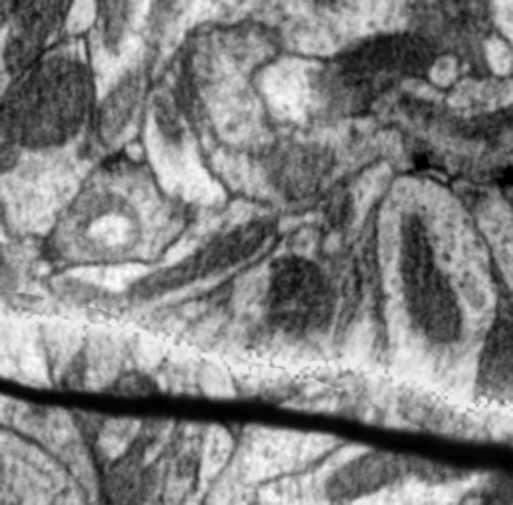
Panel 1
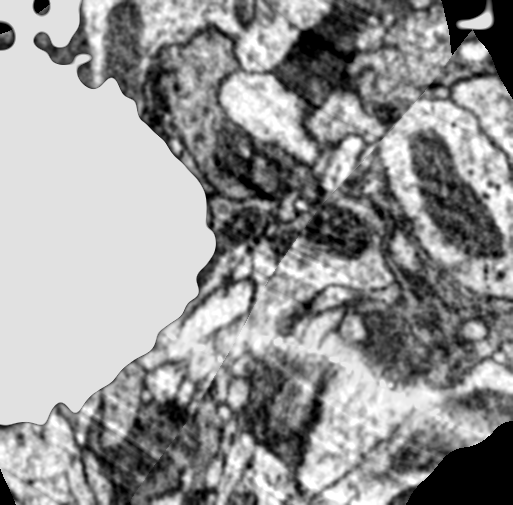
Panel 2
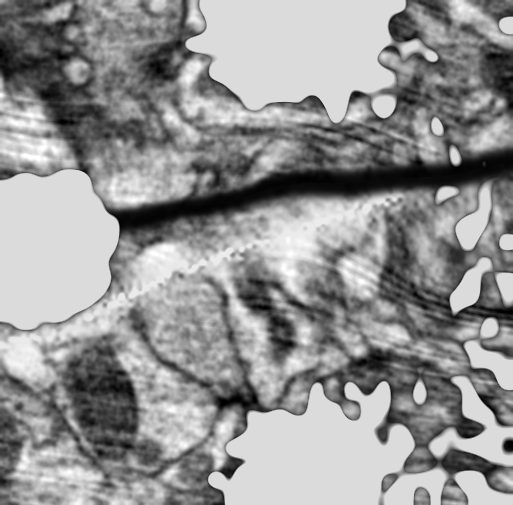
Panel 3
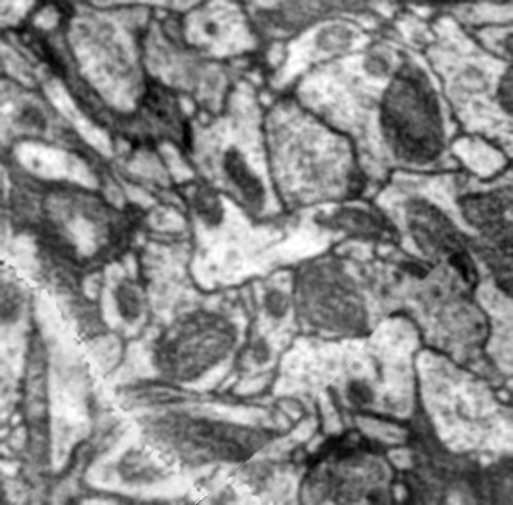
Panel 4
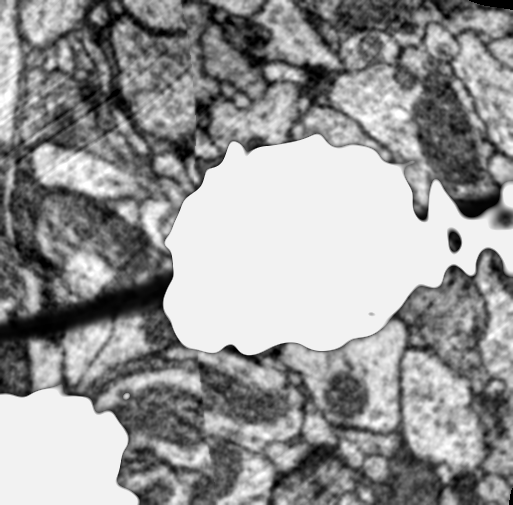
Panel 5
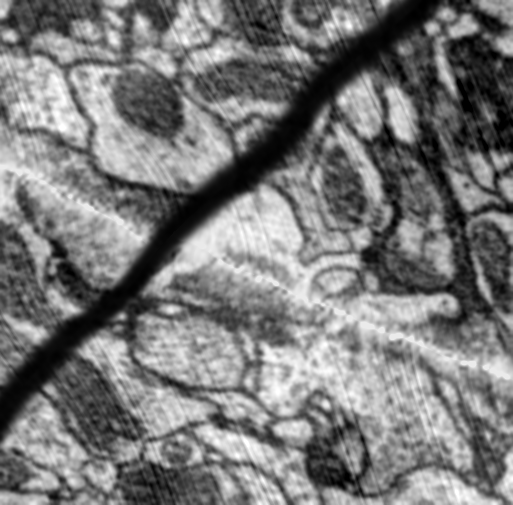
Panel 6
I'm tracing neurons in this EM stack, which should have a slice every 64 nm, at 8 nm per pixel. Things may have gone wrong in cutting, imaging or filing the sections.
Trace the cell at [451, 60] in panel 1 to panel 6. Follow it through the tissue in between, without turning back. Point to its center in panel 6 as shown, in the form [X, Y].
[82, 29]

